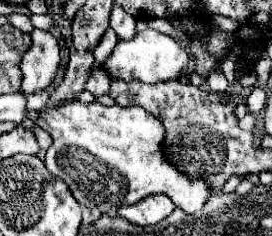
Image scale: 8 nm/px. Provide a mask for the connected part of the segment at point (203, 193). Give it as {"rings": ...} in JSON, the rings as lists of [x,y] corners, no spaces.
{"rings":[[[73,99],[53,109],[45,107],[37,123],[53,137],[43,159],[47,171],[63,179],[73,197],[91,211],[111,213],[123,205],[139,203],[147,195],[163,193],[185,213],[197,213],[211,195],[211,187],[203,179],[189,179],[167,163],[163,155],[163,123],[143,107],[85,105]]]}

